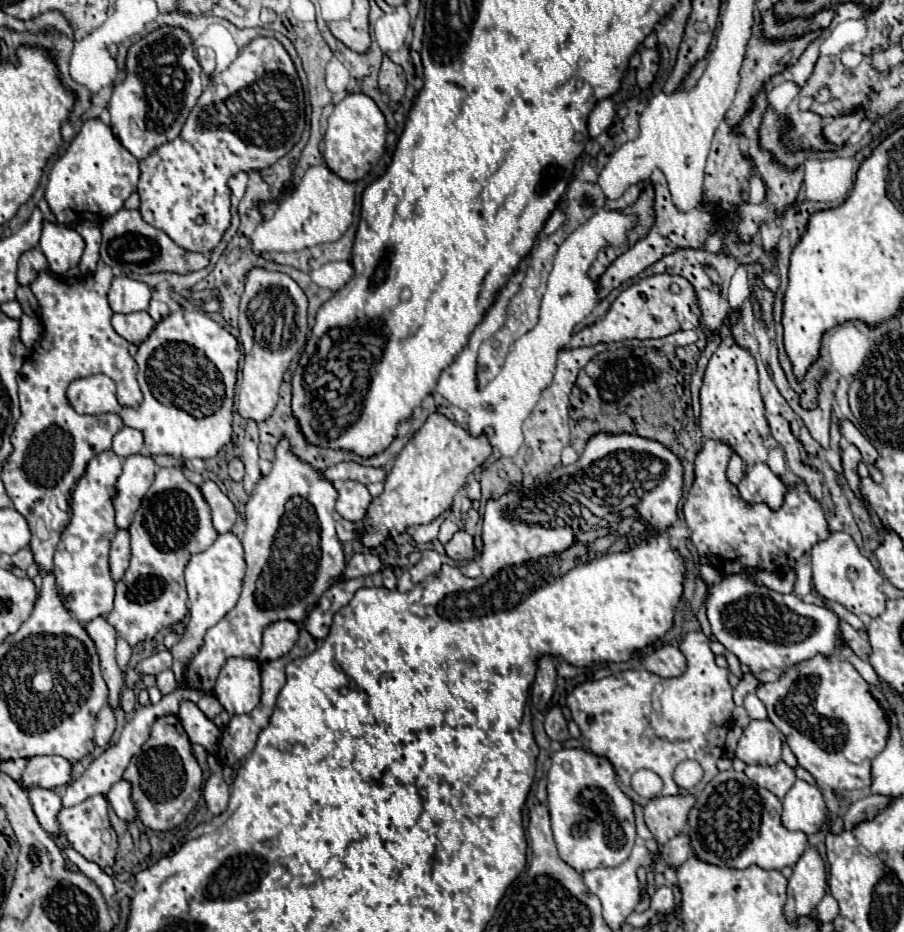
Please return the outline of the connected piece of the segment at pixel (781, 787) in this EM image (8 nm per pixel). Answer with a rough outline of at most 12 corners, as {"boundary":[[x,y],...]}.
{"boundary":[[784,762],[746,766],[744,774],[780,800],[796,782]]}

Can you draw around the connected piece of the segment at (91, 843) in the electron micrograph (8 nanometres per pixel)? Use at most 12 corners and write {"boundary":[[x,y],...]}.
{"boundary":[[104,794],[58,814],[60,834],[88,862],[114,866],[118,838]]}

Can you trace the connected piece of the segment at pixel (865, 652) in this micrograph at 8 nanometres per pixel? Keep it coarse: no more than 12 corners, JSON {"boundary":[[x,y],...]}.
{"boundary":[[839,619],[842,635],[861,659],[870,655],[870,645],[863,635],[843,619]]}

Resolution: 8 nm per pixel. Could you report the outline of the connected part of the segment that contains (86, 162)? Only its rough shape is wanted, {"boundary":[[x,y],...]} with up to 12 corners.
{"boundary":[[90,118],[52,166],[60,224],[102,224],[138,190],[140,160]]}

